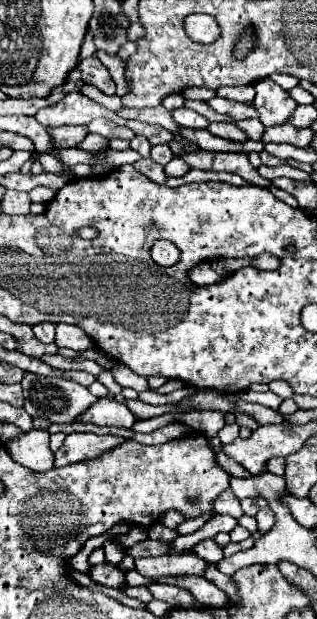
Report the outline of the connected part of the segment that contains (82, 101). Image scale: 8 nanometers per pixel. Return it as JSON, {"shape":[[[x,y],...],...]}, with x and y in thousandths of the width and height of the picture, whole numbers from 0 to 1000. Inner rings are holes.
{"shape":[[[224,149],[224,152],[199,155],[199,162],[186,162],[180,168],[123,178],[110,191],[136,204],[199,204],[199,200],[274,204],[300,191],[338,191],[363,200],[394,200],[401,197],[401,194],[375,191],[363,181],[350,181],[350,178],[325,174],[319,168],[281,162],[256,149]]]}

